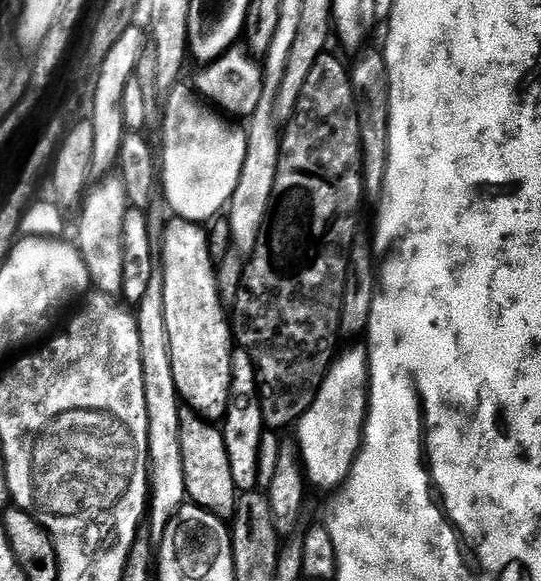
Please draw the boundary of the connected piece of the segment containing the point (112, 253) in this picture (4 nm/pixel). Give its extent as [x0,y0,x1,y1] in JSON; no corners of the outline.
[76,177,128,296]

